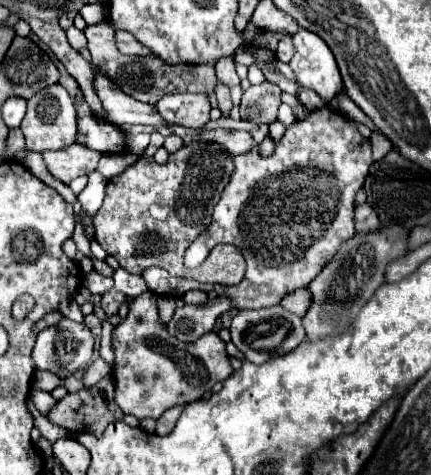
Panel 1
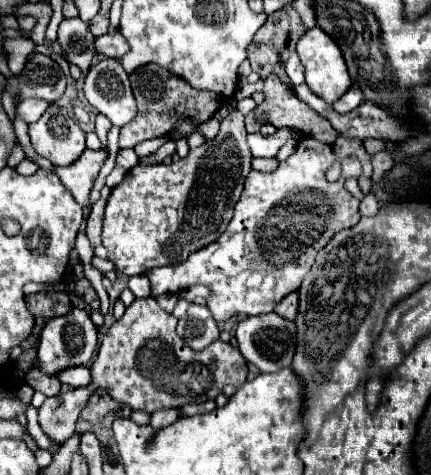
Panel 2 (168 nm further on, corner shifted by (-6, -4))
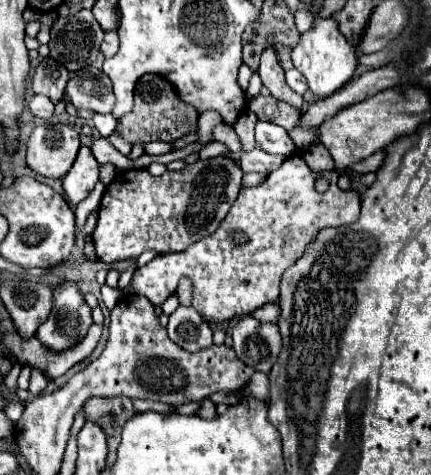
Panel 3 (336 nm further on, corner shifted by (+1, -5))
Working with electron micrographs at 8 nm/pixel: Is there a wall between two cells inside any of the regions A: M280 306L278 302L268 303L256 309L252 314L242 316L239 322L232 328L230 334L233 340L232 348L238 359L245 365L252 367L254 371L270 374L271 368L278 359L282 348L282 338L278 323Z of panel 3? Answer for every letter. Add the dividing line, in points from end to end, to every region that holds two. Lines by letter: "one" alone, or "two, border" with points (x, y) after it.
A: two, border (251, 316), (262, 322), (273, 322), (275, 324)

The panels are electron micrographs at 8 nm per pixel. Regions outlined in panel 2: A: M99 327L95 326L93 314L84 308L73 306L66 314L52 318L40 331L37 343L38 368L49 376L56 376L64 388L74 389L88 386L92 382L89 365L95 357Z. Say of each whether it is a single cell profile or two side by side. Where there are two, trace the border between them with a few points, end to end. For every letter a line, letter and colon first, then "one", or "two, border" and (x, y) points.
A: two, border (87, 366), (67, 367), (54, 374)

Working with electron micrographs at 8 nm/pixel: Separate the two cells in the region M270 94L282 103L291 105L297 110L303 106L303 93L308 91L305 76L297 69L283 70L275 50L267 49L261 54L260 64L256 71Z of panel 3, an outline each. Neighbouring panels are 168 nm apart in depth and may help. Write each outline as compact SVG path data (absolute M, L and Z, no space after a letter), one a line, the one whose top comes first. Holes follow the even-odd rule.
M267 49L261 54L260 64L256 71L264 85L270 91L270 94L282 103L291 105L297 110L303 106L303 96L292 91L284 78L284 70L279 64L275 50Z
M297 69L284 70L284 78L287 86L289 86L292 91L295 91L295 93L298 93L298 95L302 96L305 91L308 91L305 76L303 76L300 71L297 71Z

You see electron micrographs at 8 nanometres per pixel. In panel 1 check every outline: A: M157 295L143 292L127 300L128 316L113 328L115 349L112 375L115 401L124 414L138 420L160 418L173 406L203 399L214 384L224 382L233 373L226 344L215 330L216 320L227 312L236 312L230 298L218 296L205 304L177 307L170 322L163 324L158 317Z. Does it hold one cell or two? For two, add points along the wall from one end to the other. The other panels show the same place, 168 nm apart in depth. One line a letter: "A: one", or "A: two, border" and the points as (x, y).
A: two, border (166, 325), (167, 331), (181, 341), (193, 341), (203, 333), (214, 330)

